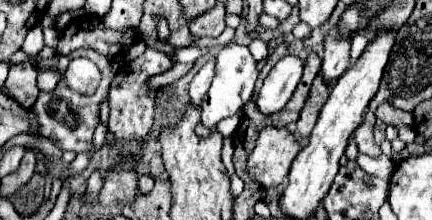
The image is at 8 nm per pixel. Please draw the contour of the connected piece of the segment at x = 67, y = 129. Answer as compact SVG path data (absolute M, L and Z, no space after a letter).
M79 49L79 51L73 51L71 55L67 57L55 57L55 59L41 59L39 61L39 67L51 67L55 63L55 67L63 73L67 69L67 65L75 59L75 57L89 57L99 69L103 69L103 79L99 83L99 89L93 93L93 95L81 95L81 93L75 93L69 89L69 85L65 81L59 81L57 89L51 91L51 93L39 93L39 99L33 107L33 111L37 113L37 119L39 119L39 131L43 137L51 139L59 149L67 149L67 151L73 151L73 153L81 153L81 151L89 151L91 149L91 139L93 139L93 131L95 127L99 125L99 107L101 103L107 99L107 91L109 91L109 85L111 85L111 79L115 77L115 69L111 67L111 61L103 55L99 55L97 51L93 49Z

